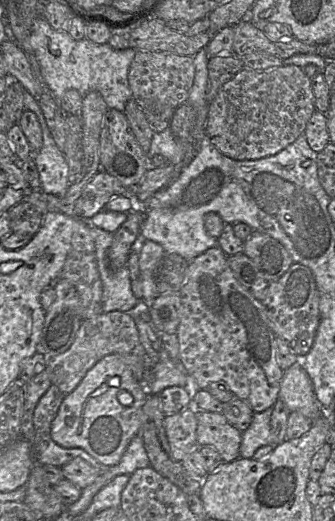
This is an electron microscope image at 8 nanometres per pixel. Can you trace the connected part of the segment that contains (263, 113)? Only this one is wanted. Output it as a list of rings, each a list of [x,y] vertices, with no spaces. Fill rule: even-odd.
[[[301,67],[242,68],[220,87],[210,102],[205,135],[231,159],[261,159],[277,154],[302,135],[315,110],[312,81]]]

